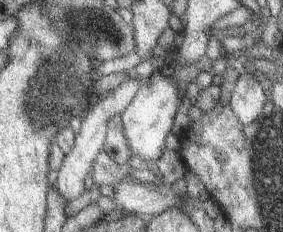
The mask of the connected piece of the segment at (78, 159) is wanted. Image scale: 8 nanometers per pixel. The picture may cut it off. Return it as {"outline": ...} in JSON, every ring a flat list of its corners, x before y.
{"outline":[[139,76,137,80,130,79,124,81,122,86,101,97,100,102,94,106,92,112,86,113,82,117,82,128,77,136,76,144,73,151,67,155,65,163,59,172,59,179,54,183,58,192,67,201,76,200,76,198,84,196,84,192,88,190,88,176,90,176,90,172,93,172,97,158,105,150,109,137,110,121,116,115,121,115,132,104,136,96,138,96,143,85,142,78,142,76]]}

